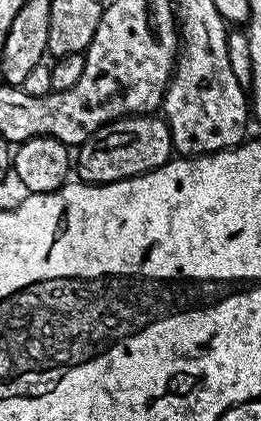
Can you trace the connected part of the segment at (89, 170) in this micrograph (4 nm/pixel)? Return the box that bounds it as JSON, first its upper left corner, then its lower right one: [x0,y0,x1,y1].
[76,114,172,183]

